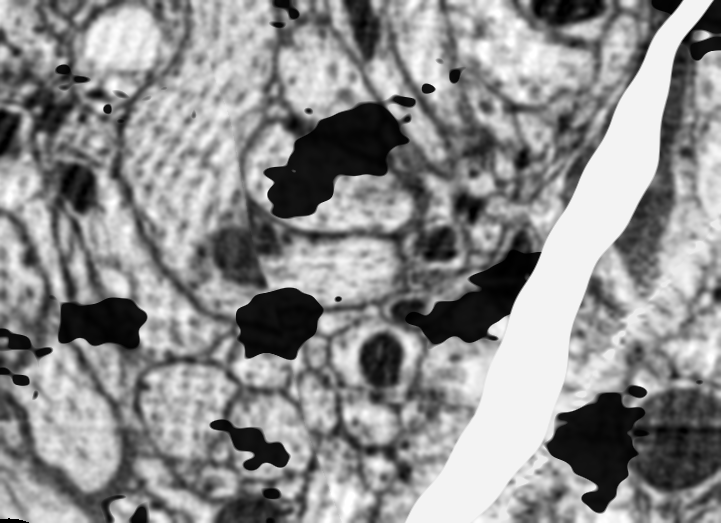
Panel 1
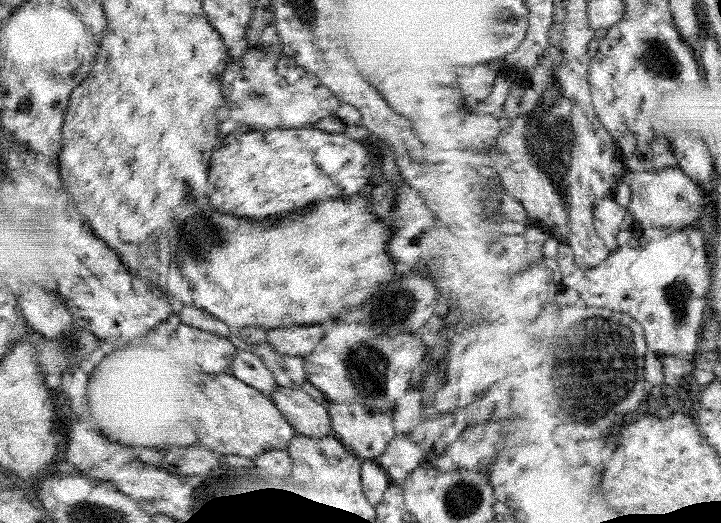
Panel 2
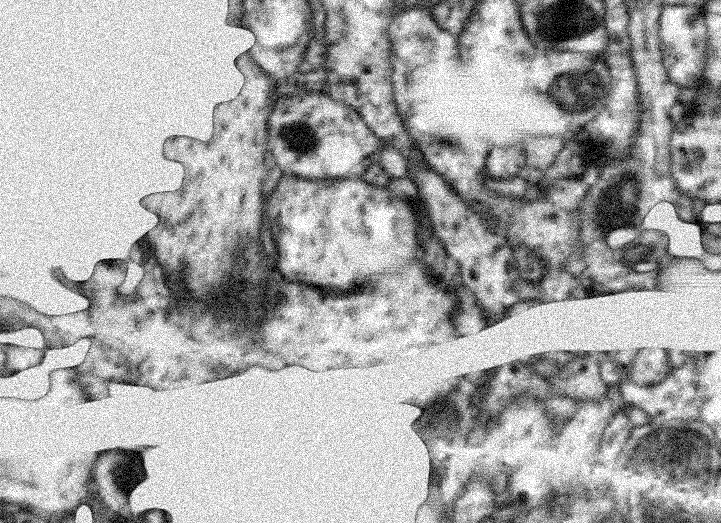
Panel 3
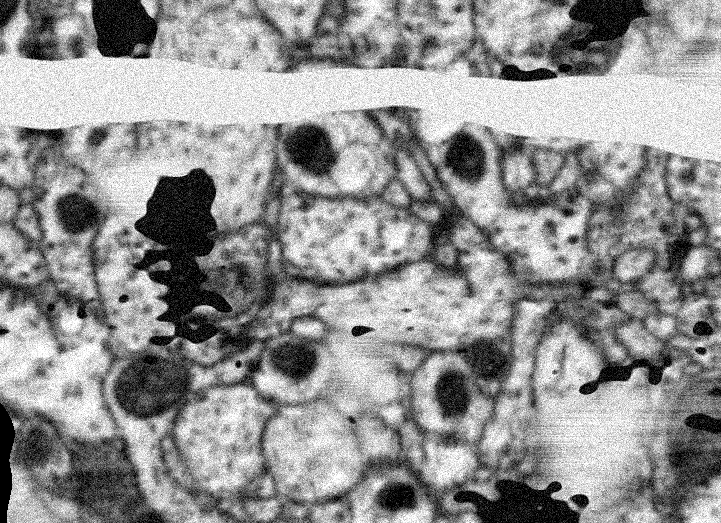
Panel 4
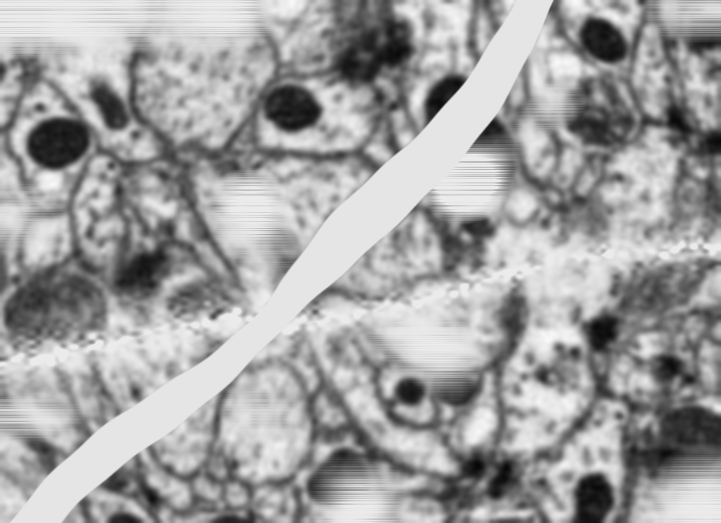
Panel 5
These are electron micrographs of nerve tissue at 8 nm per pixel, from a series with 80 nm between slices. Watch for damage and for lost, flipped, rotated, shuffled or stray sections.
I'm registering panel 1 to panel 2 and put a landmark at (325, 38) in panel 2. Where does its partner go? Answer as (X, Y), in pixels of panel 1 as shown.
(370, 24)

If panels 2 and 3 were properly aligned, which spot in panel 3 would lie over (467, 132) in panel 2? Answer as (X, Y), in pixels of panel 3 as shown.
(523, 205)

